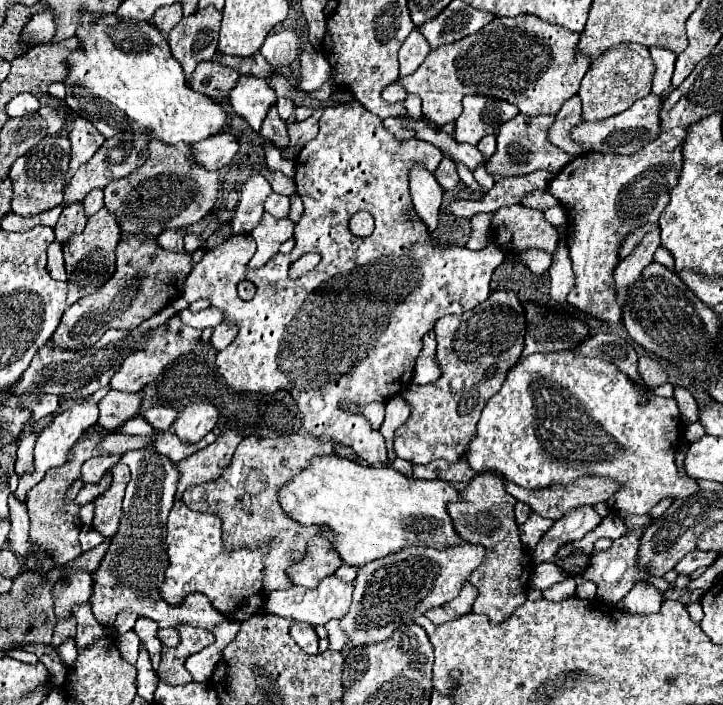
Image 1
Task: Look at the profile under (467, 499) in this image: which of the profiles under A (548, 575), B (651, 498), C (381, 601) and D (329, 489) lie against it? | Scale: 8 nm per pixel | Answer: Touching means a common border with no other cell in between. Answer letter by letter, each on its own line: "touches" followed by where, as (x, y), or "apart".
A: touches (531, 575)
B: touches (494, 472)
C: touches (484, 556)
D: touches (451, 519)

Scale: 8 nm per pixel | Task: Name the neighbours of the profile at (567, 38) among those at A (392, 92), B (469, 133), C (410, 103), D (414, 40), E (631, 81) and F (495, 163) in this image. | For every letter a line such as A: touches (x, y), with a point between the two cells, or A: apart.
A: touches (403, 86)
B: touches (484, 95)
C: touches (421, 101)
D: touches (417, 67)
E: touches (583, 77)
F: touches (536, 114)

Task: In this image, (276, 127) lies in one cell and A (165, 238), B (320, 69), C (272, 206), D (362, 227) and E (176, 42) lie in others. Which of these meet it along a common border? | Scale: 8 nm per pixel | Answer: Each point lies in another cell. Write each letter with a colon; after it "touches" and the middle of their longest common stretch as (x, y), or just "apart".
A: apart
B: apart
C: apart
D: apart
E: apart

